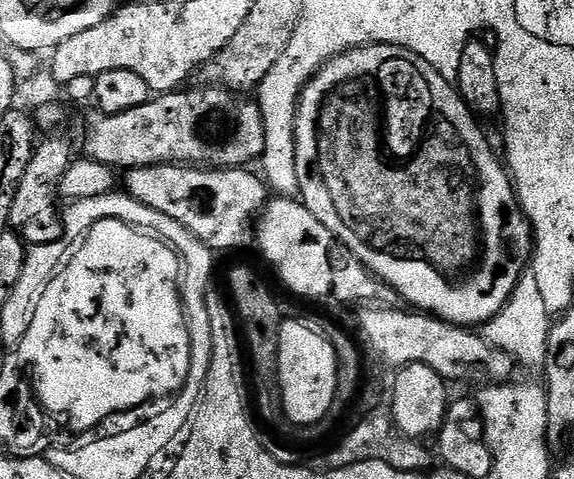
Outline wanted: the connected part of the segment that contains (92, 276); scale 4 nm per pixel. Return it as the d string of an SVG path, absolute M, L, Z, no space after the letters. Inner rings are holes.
M104 220L85 233L77 245L76 252L70 256L68 264L60 269L45 287L43 298L39 298L39 306L35 306L35 318L31 318L31 326L19 349L20 355L25 355L26 362L33 367L31 373L33 389L37 391L37 399L46 413L58 412L61 416L69 416L69 424L75 431L89 432L116 412L145 404L152 396L168 397L180 391L185 384L187 370L191 366L191 338L187 334L187 322L181 305L180 275L181 262L177 253L164 240L142 229L133 228L130 224L118 220Z

